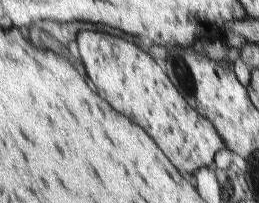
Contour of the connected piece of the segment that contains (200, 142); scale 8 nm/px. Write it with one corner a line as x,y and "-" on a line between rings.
80,32
77,44
88,77
96,81
96,89
116,105
118,113
132,117
132,123
140,125
156,141
180,173
192,175
214,164
214,155
226,147
220,134
208,118
188,105
150,55
131,41
104,33

